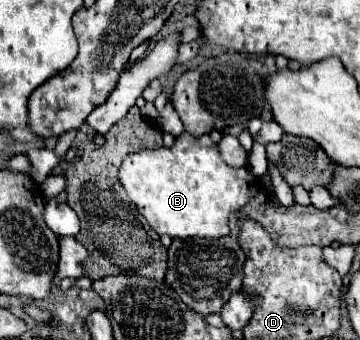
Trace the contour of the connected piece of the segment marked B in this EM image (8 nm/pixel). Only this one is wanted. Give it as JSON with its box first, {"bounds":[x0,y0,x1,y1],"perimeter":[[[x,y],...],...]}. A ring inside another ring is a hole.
{"bounds":[119,132,257,238],"perimeter":[[[185,132],[171,148],[129,154],[119,168],[119,180],[149,226],[159,236],[169,234],[171,238],[229,234],[229,214],[243,208],[257,190],[257,180],[245,168],[231,168],[221,160],[219,148],[209,136],[193,138]]]}

